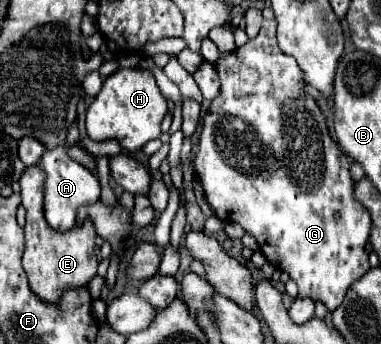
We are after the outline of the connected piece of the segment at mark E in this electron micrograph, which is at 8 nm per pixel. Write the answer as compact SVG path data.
M40 164L26 168L20 176L20 196L22 196L22 206L26 208L26 226L24 226L24 256L22 256L22 266L24 272L28 274L30 288L36 292L46 302L58 302L60 292L64 292L70 286L84 286L96 276L96 254L94 254L94 244L96 244L96 230L90 220L82 222L80 226L76 224L74 228L66 232L52 230L52 226L44 218L44 182L46 174Z

